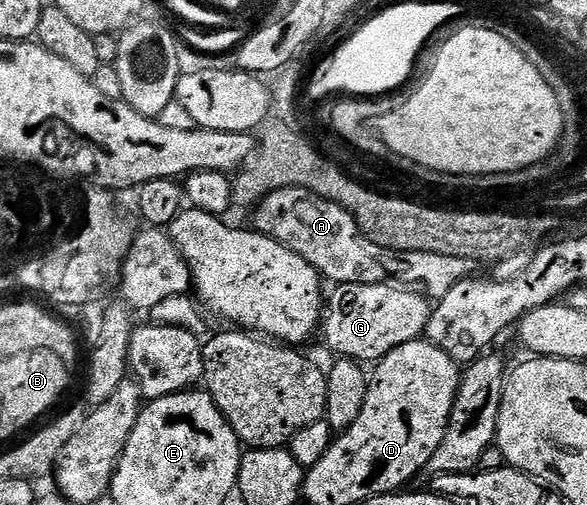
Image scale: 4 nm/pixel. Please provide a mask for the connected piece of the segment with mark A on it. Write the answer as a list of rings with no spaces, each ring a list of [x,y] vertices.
[[[292,186],[271,192],[262,202],[257,203],[252,211],[252,229],[258,234],[267,234],[275,241],[283,243],[287,248],[294,250],[307,264],[316,268],[322,279],[333,281],[333,284],[346,286],[362,286],[363,284],[379,284],[380,282],[392,283],[396,280],[406,288],[423,288],[430,299],[436,300],[447,296],[455,284],[464,278],[470,277],[470,259],[459,256],[439,256],[439,252],[397,252],[388,250],[372,242],[359,228],[359,224],[339,204],[331,204],[331,200],[323,200],[323,196],[313,194],[307,188]]]

